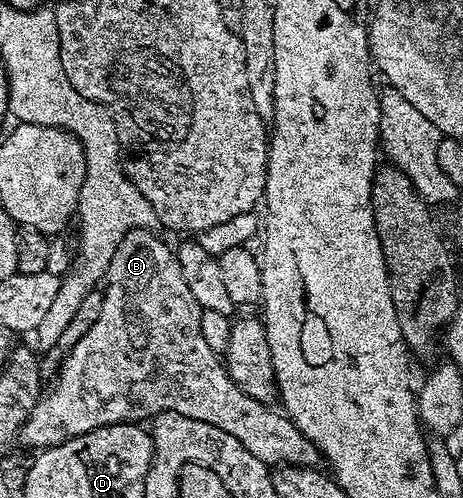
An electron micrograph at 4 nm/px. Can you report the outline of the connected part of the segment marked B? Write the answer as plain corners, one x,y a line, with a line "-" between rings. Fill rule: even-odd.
132,228
117,242
108,274
102,281
102,310
90,330
78,338
71,352
64,357
64,363
54,376
56,385
37,400
32,416
24,423
22,444
35,450
53,448
69,436
81,436
107,424
131,421
135,412
175,411
195,420
210,422
210,426
218,426
226,430
226,434
234,434
234,438
238,438
254,458
266,465
319,465
322,460
319,450
298,430
298,426
294,426
292,419
241,390
232,380
225,361
210,350
206,338
202,338
202,309
194,294
190,294
186,278
182,278
182,266
178,266
175,251
154,233
147,228

